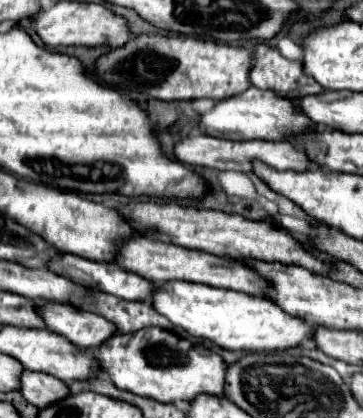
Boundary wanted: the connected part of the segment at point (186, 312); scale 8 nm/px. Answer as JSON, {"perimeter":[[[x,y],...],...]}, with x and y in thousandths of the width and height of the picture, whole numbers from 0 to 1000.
{"perimeter":[[[479,670],[479,675],[457,675],[452,684],[430,684],[413,713],[413,732],[435,751],[457,756],[479,780],[496,780],[501,789],[512,789],[523,804],[579,813],[628,837],[678,837],[678,842],[788,837],[826,823],[837,809],[860,809],[860,789],[865,789],[865,780],[848,780],[821,761],[799,761],[793,751],[777,751],[777,742],[766,742],[755,722],[733,722],[733,713],[711,713],[711,708],[689,708],[689,703],[623,694],[623,689],[579,689],[534,675],[507,675],[507,670]]]}

